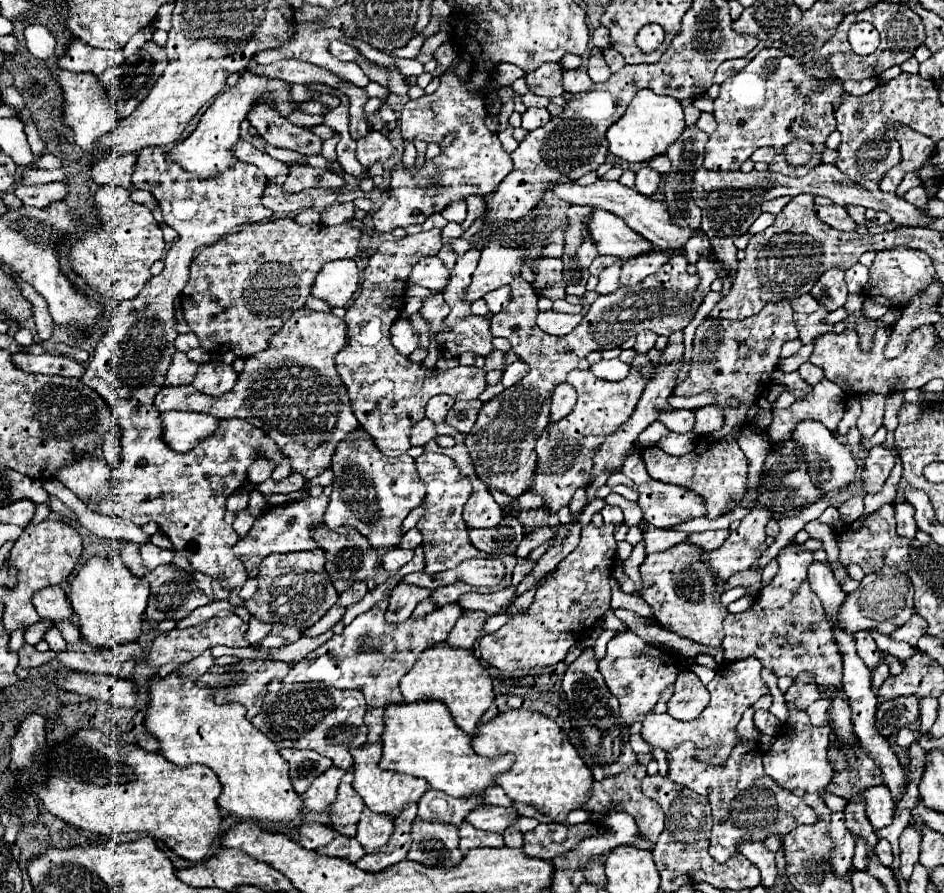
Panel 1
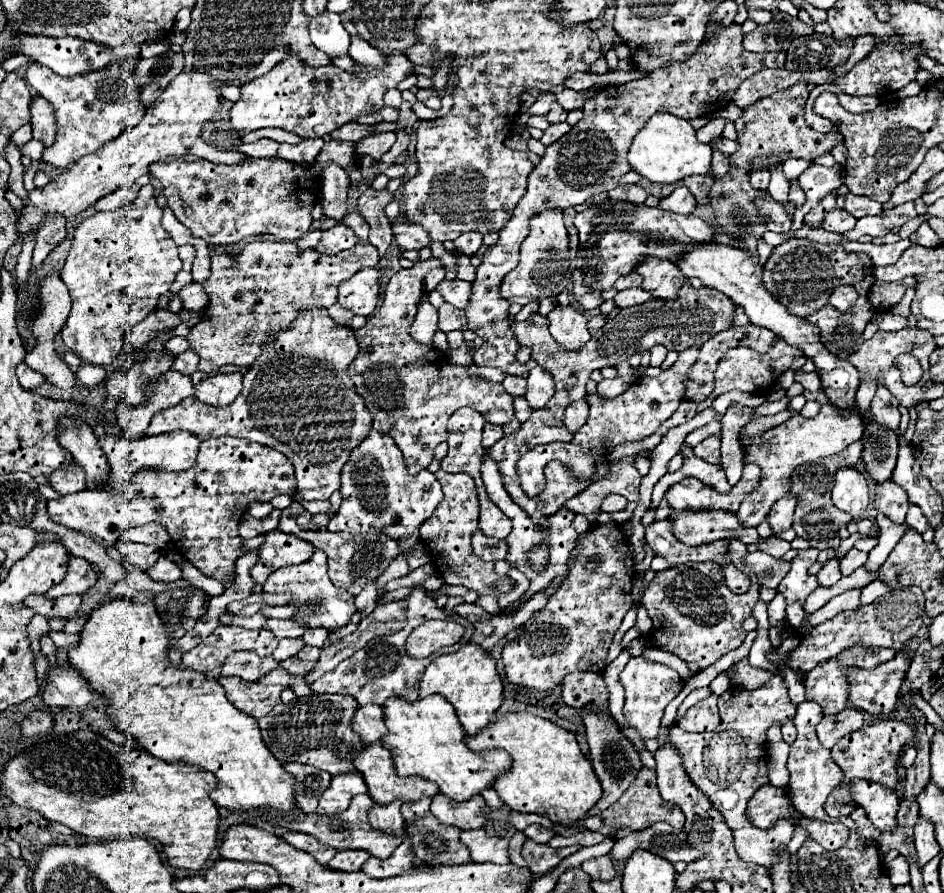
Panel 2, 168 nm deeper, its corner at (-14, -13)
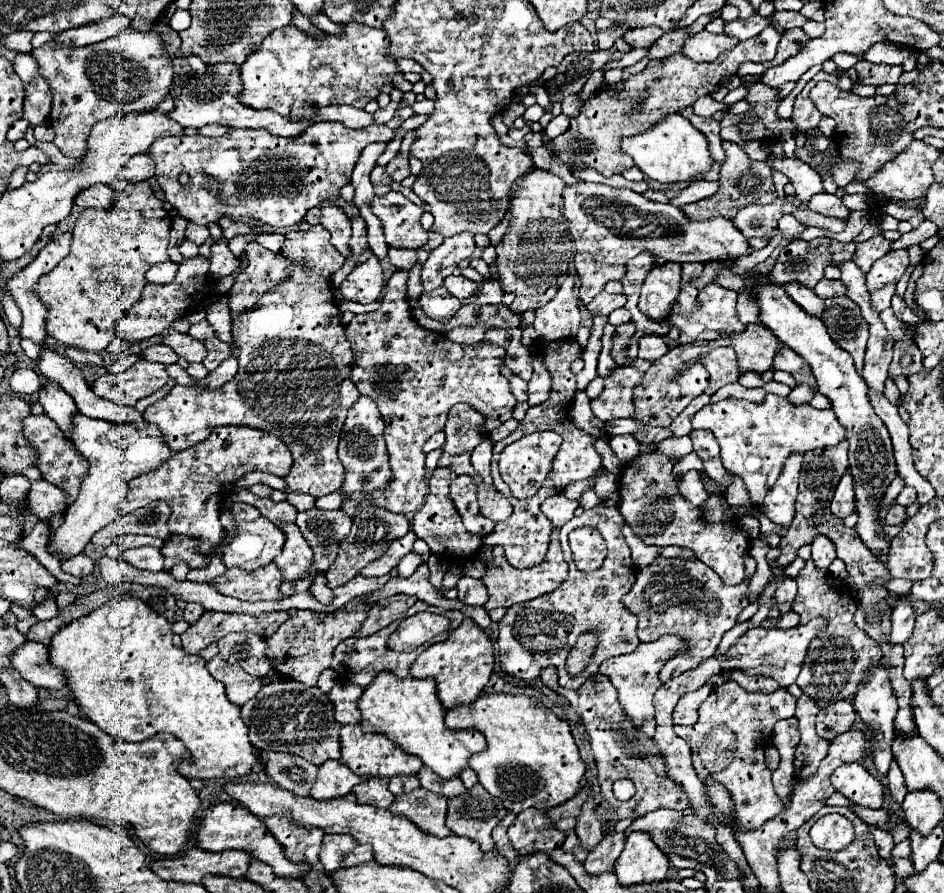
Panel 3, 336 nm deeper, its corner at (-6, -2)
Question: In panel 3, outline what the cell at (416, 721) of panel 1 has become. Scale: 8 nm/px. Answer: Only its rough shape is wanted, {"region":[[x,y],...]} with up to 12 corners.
{"region":[[380,672],[358,698],[380,730],[442,778],[486,748],[444,724],[432,678]]}

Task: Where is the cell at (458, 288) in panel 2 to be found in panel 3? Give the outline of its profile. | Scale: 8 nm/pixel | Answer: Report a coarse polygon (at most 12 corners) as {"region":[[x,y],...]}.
{"region":[[448,276],[444,286],[460,300],[474,296],[478,284]]}

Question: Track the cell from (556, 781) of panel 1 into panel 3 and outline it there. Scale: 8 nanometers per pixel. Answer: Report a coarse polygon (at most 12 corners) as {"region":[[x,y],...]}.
{"region":[[482,694],[446,710],[486,750],[468,766],[504,808],[550,810],[586,766],[546,706]]}

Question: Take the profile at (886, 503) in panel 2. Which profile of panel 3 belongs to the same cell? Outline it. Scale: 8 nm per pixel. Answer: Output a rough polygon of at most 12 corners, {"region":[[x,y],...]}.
{"region":[[892,506],[886,524],[898,526],[906,520],[906,508]]}

